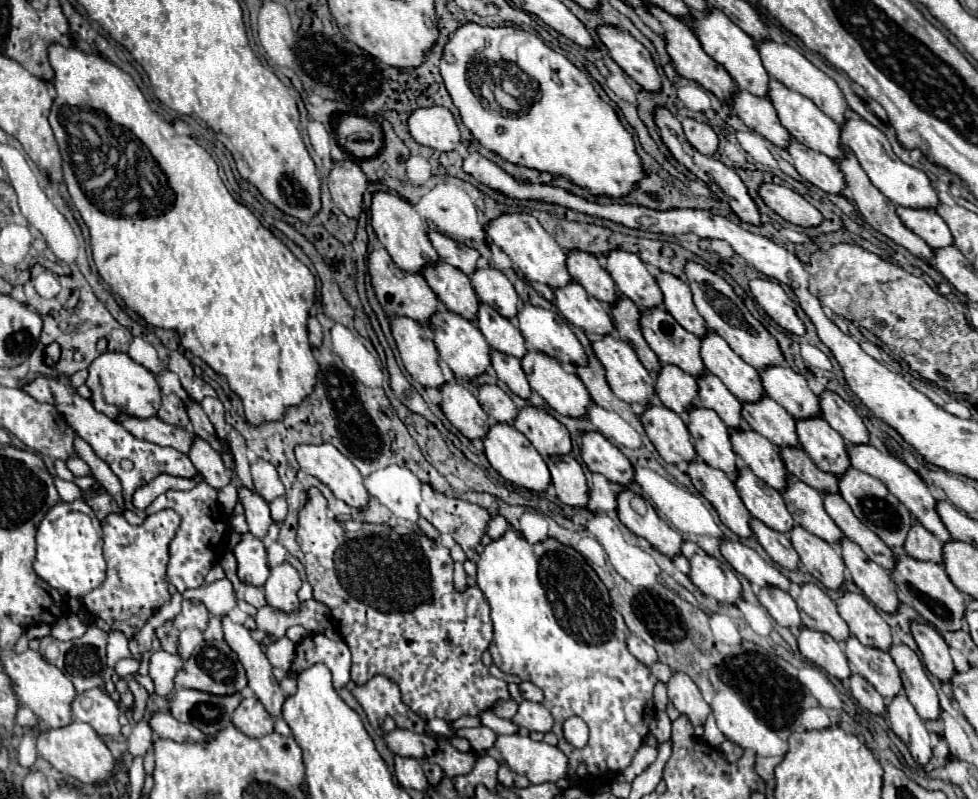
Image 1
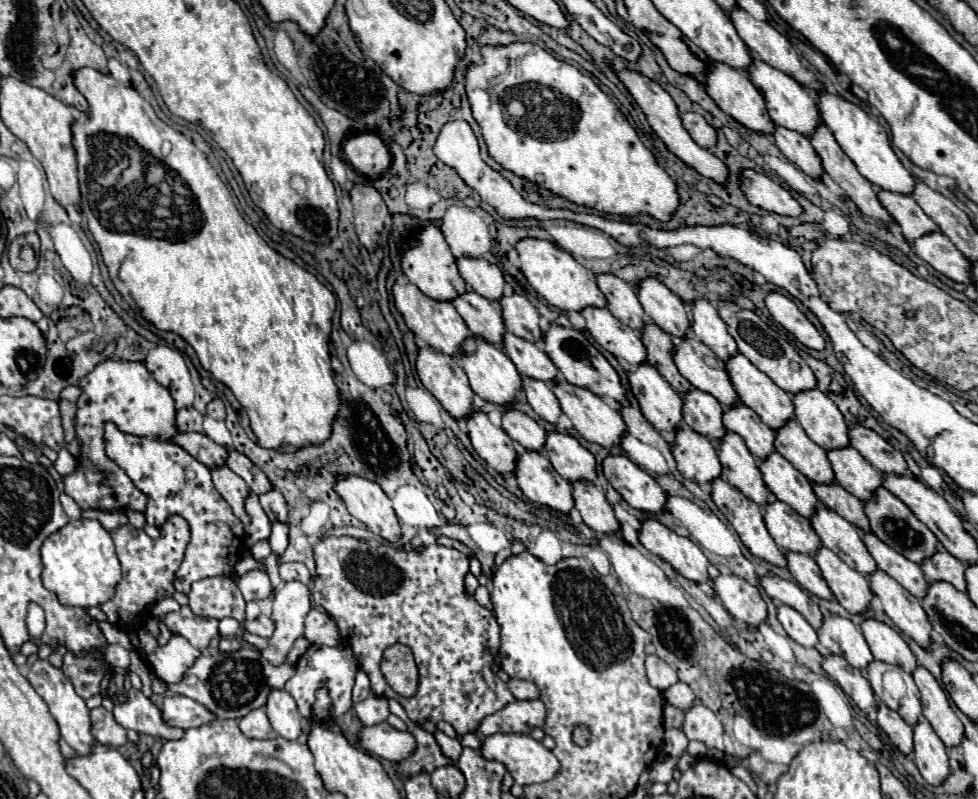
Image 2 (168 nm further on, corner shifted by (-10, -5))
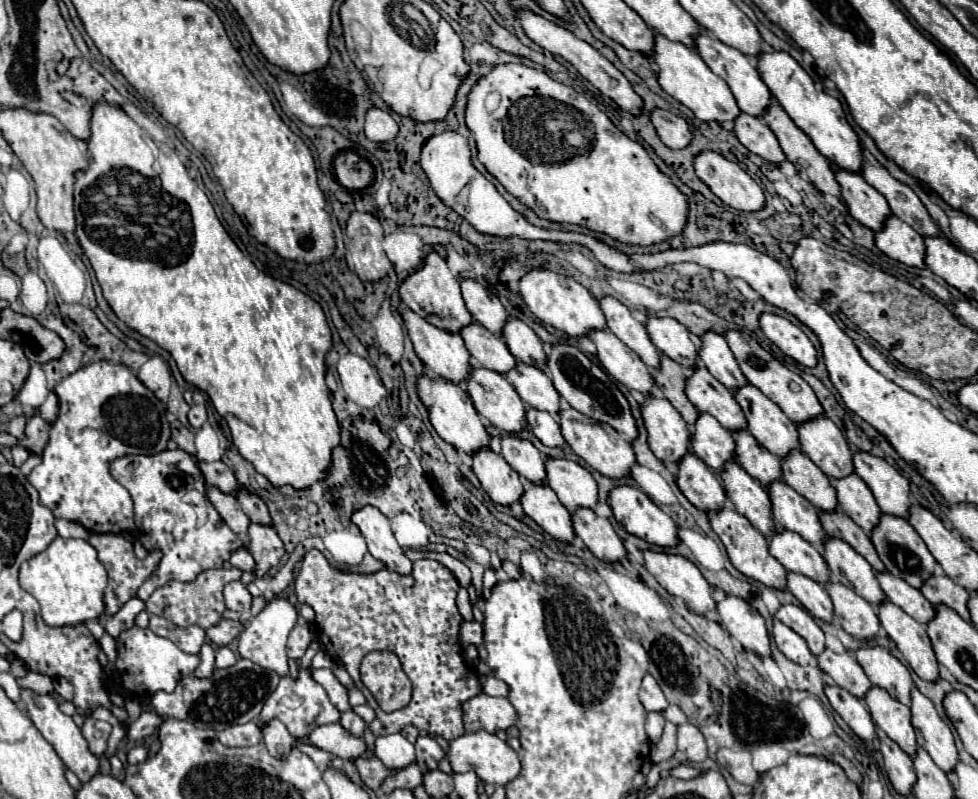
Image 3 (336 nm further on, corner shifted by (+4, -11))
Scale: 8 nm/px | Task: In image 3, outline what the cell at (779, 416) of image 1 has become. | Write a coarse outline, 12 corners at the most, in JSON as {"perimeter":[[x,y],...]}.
{"perimeter":[[800,449],[782,457],[782,481],[816,509],[838,507],[832,481]]}

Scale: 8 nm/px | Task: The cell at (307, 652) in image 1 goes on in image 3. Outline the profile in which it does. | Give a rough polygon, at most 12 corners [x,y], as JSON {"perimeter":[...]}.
{"perimeter":[[320,645],[306,649],[296,679],[286,675],[260,721],[278,717],[296,739],[338,723],[340,711],[310,677]]}

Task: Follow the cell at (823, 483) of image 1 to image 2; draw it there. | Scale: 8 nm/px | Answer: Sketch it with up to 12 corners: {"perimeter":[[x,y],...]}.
{"perimeter":[[838,483],[814,485],[822,505],[870,533],[864,503]]}

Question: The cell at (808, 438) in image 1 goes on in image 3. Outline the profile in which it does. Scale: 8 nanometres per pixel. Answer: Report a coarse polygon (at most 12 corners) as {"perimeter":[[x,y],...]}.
{"perimeter":[[850,473],[832,479],[838,507],[866,533],[880,507],[868,485]]}

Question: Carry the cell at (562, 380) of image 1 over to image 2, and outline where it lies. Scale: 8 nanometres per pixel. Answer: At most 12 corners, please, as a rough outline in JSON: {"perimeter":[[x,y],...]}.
{"perimeter":[[552,387],[574,429],[590,443],[618,447],[622,417],[592,391]]}

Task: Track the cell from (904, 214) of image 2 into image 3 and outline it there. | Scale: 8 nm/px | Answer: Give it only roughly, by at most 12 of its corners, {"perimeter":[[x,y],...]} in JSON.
{"perimeter":[[832,169],[850,215],[872,231],[892,215],[862,175]]}

